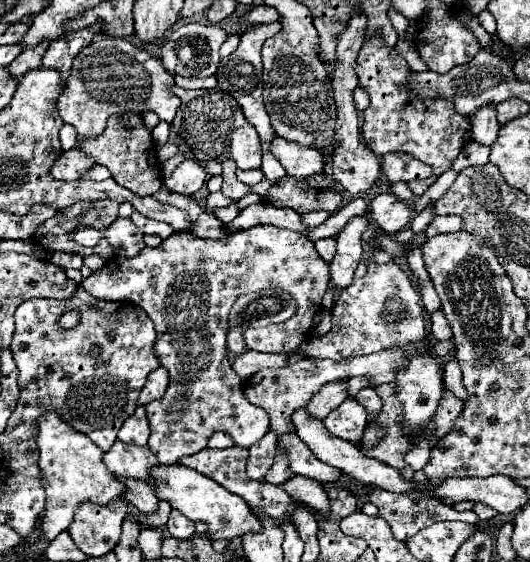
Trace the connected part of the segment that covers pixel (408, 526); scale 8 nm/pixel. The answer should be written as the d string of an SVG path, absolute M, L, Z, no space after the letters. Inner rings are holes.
M371 490L369 494L369 500L379 508L379 516L387 520L387 524L391 526L393 534L399 538L399 540L409 540L413 534L417 534L419 530L439 522L439 520L463 520L463 522L469 522L469 524L477 524L479 518L473 510L469 512L457 512L455 508L451 506L445 506L445 504L439 504L435 498L429 498L425 496L423 492L411 492L411 494L393 494L393 492L383 492L383 490Z

